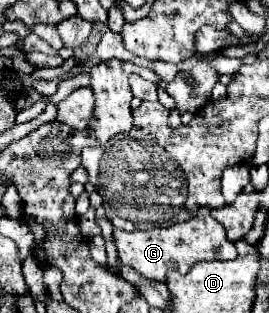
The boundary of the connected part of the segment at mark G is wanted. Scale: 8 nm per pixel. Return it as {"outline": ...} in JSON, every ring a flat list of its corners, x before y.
{"outline":[[201,207,197,215,191,221,177,223,167,229,151,229,151,231,121,231,113,229,113,241,117,247,117,257,121,265,135,269,147,279,155,279,161,283,167,283,169,271,179,271,181,275,189,273,189,269,199,261,209,259,233,259,237,257,235,245,227,239,225,229,221,223,217,223,209,209]]}

